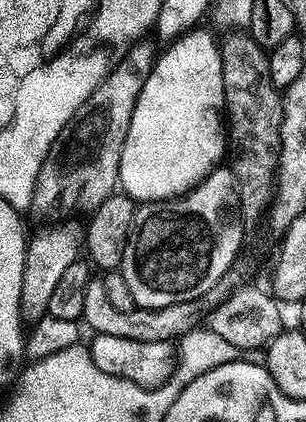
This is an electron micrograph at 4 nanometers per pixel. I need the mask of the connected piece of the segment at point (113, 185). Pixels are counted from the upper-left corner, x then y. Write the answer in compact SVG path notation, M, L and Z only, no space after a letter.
M149 40L135 42L121 62L96 88L93 95L81 106L74 116L59 132L58 138L51 143L51 152L39 168L39 176L35 180L32 209L41 210L45 218L65 218L78 210L82 216L92 214L109 194L119 186L119 164L123 144L127 140L127 128L131 128L131 112L135 112L135 100L139 92L143 92L143 84L147 84L147 76L153 71L155 61L154 43Z

